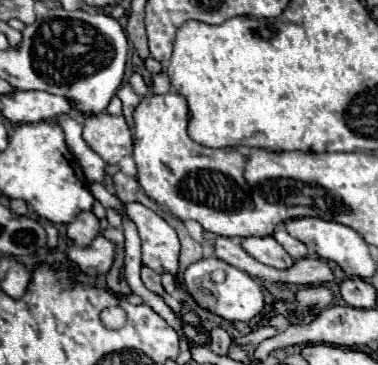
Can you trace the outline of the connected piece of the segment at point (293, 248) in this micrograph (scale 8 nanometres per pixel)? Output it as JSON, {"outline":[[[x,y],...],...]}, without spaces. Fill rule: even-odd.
{"outline":[[[280,225],[280,227],[276,229],[274,237],[276,237],[276,241],[286,249],[286,253],[288,253],[290,257],[294,257],[294,259],[302,259],[302,257],[306,257],[306,255],[308,255],[306,245],[304,245],[302,241],[294,239],[294,237],[284,229],[284,225]]]}

